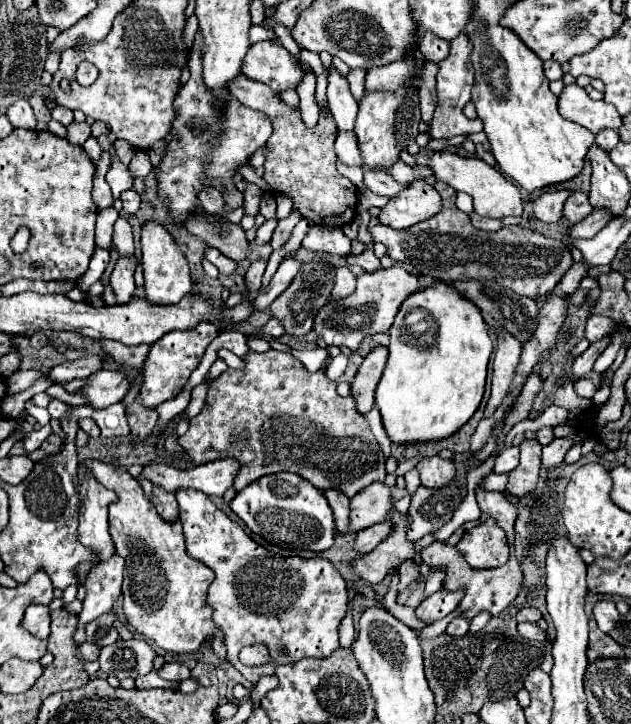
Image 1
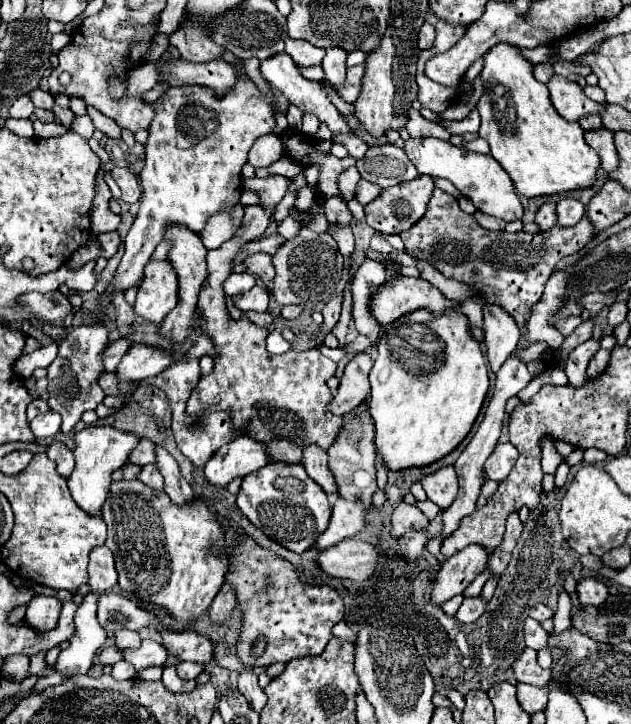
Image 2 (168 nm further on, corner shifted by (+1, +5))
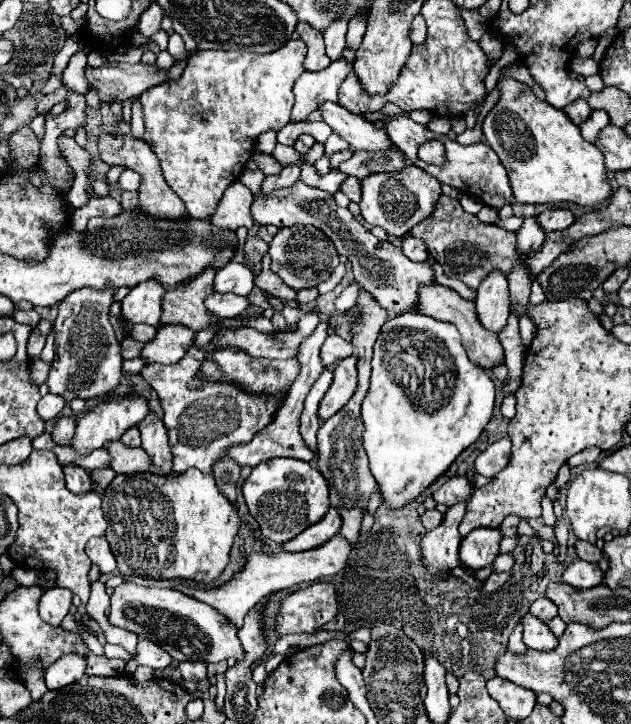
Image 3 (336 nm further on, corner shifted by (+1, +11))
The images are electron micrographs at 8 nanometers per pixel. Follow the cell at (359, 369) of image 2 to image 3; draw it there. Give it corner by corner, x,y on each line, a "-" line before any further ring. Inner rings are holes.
348,356
344,360
340,360
334,368
334,380
332,386
328,388
326,396
320,402
318,408
318,418
320,422
328,420
330,416
334,416
354,394
356,390
356,380
358,380
358,372
356,372
356,358

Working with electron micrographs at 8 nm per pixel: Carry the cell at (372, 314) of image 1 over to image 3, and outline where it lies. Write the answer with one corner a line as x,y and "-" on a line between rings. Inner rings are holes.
432,284
432,286
424,286
420,288
418,292
420,296
420,304
418,304
418,312
430,316
430,318
436,318
436,320
442,320
442,322
450,322
458,328
458,332
462,334
462,340
464,340
464,348
470,356
470,360
478,366
482,366
482,370
492,370
500,364
504,364
504,350
502,350
502,344
498,340
498,336
494,336
492,332
486,332
476,316
476,306
474,302
468,302
464,298
460,298
454,290
446,288
446,286
440,286
440,284

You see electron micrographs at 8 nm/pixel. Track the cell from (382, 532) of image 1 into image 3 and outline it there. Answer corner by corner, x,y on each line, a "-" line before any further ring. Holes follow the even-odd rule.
426,510
424,516
420,516
420,520
422,520
422,524
424,524
426,530
434,530
442,522
442,516
444,514
438,512
438,510

